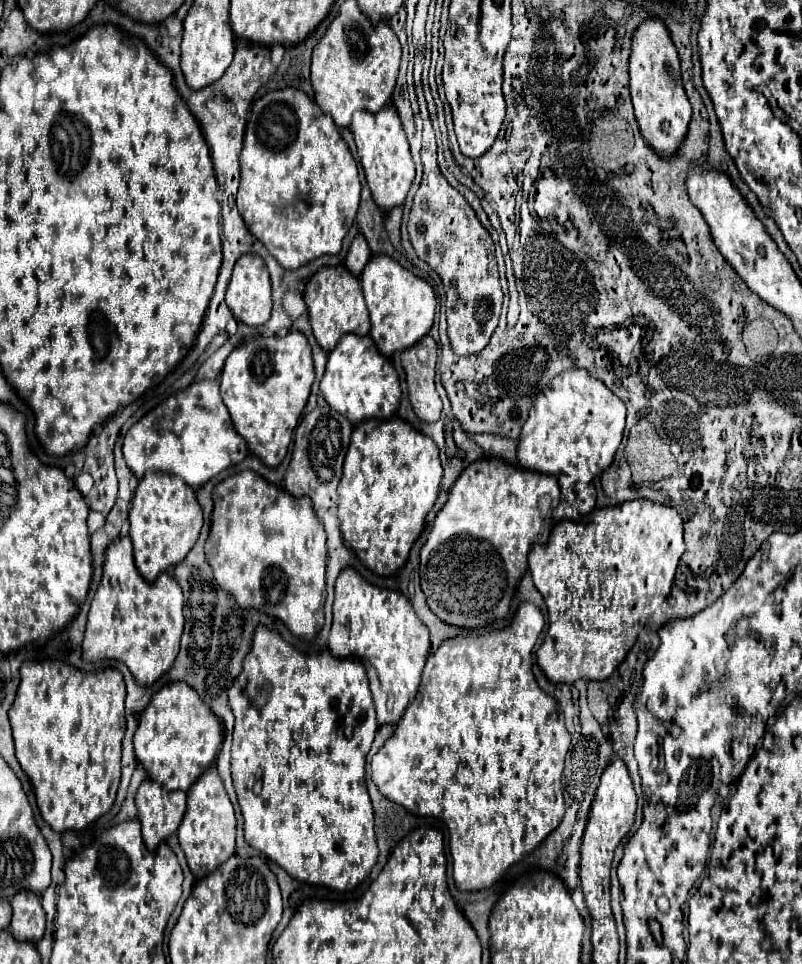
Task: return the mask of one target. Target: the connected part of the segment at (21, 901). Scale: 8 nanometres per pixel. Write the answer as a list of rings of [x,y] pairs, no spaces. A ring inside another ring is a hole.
[[[21,889],[13,895],[11,905],[13,905],[11,919],[13,937],[17,941],[37,943],[45,933],[45,911],[41,907],[39,897],[29,889]]]

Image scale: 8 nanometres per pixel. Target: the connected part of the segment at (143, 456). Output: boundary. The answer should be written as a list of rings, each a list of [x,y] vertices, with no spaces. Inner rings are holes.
[[[203,379],[175,393],[137,421],[125,435],[123,455],[137,479],[145,471],[157,469],[177,475],[191,487],[199,487],[223,469],[241,463],[247,455],[247,443],[233,429],[229,411],[219,395],[219,381]]]

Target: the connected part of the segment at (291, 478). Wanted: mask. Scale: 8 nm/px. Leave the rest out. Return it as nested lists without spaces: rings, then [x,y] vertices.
[[[327,405],[307,413],[295,429],[291,463],[285,475],[285,489],[295,497],[311,497],[315,511],[331,509],[337,503],[335,489],[341,479],[341,467],[351,441],[351,433],[353,423],[349,423],[345,417],[341,417],[341,413],[329,409]]]

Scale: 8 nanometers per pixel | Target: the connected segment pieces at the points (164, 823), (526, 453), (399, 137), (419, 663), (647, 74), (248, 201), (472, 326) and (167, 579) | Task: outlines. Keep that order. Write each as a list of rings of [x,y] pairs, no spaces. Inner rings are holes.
[[[145,779],[137,789],[135,803],[143,829],[143,841],[149,851],[155,851],[161,841],[173,835],[187,809],[185,791],[169,791],[161,783]]]
[[[569,369],[557,375],[549,383],[549,387],[537,397],[533,409],[529,411],[529,419],[521,429],[517,457],[521,467],[525,469],[549,475],[577,473],[577,481],[587,485],[601,473],[603,469],[603,463],[599,461],[601,457],[605,457],[605,469],[613,463],[615,453],[623,439],[623,429],[625,429],[625,403],[603,381],[591,377],[585,369]]]
[[[385,105],[381,113],[365,113],[365,111],[355,113],[351,121],[351,131],[355,135],[357,153],[359,153],[359,159],[361,159],[361,165],[363,165],[375,203],[383,211],[401,207],[405,203],[411,181],[415,177],[415,165],[409,153],[409,143],[407,143],[397,109],[393,105]]]
[[[345,567],[335,583],[333,625],[327,643],[335,657],[353,657],[361,661],[369,675],[377,723],[395,725],[417,697],[421,671],[431,651],[429,629],[425,629],[417,613],[413,613],[409,599],[397,591],[377,589],[353,567]]]
[[[647,17],[633,33],[631,57],[629,57],[629,85],[631,99],[635,107],[635,117],[639,121],[645,141],[659,153],[675,153],[681,145],[687,125],[691,119],[691,105],[683,91],[679,57],[673,45],[671,33],[659,17]]]
[[[287,87],[269,91],[253,103],[239,153],[239,169],[239,215],[281,267],[297,269],[321,255],[335,255],[341,251],[343,237],[353,225],[359,207],[359,171],[347,143],[339,135],[333,117],[321,111],[321,107],[301,89]]]
[[[425,135],[423,141],[423,179],[409,215],[409,237],[417,255],[443,279],[447,295],[447,325],[453,351],[457,355],[475,355],[489,345],[503,305],[495,245],[471,205],[441,175],[433,135]]]
[[[125,535],[117,545],[105,549],[101,585],[91,603],[87,631],[83,639],[83,659],[123,661],[139,685],[151,685],[171,665],[179,653],[183,633],[183,591],[177,581],[163,572],[153,583],[145,583],[133,565],[131,539]]]

